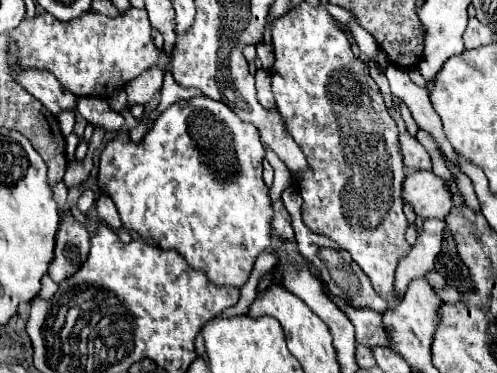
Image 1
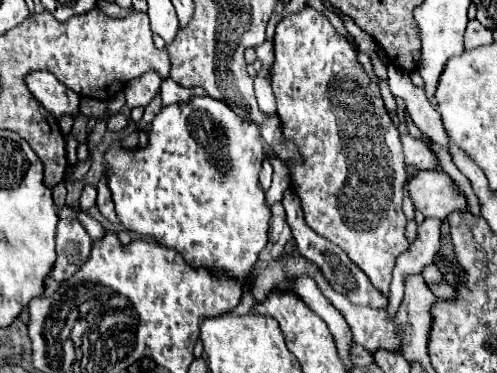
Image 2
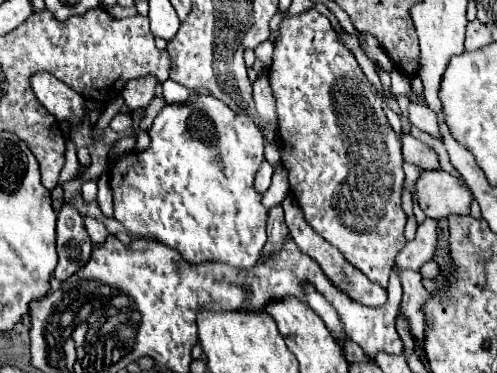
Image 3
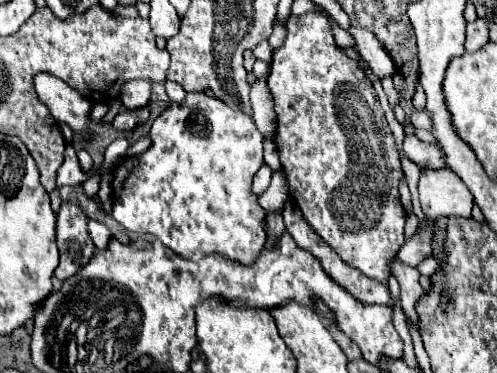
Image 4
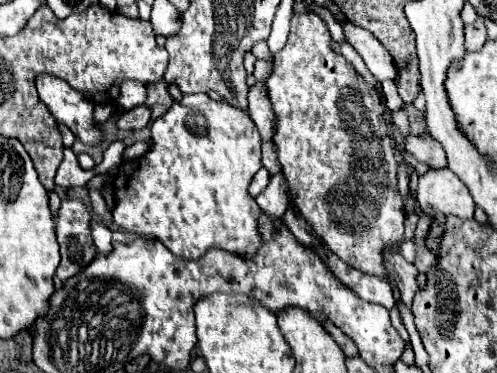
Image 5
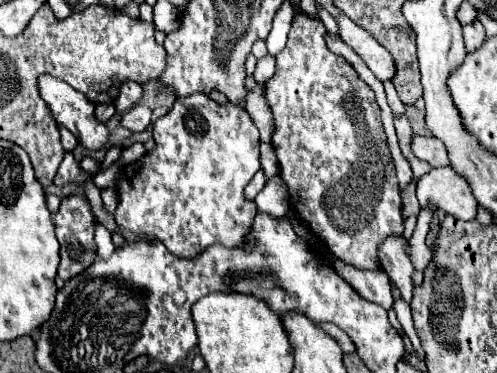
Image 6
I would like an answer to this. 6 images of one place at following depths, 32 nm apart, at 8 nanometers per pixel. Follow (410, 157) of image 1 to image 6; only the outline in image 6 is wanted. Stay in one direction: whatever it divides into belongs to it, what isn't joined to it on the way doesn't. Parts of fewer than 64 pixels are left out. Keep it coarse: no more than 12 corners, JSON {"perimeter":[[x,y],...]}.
{"perimeter":[[412,136],[416,158],[432,168],[448,166],[444,144],[432,136]]}

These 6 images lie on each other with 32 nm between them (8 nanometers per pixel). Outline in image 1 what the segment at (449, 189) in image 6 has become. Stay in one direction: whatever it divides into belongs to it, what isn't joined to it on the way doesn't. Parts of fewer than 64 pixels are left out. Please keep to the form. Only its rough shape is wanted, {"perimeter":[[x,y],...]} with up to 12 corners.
{"perimeter":[[408,172],[402,198],[422,220],[444,220],[450,192],[432,172]]}

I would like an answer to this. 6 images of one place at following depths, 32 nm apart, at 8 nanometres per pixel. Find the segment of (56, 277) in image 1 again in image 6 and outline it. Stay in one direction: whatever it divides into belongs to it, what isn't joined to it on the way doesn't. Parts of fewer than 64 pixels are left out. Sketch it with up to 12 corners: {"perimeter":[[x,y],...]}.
{"perimeter":[[82,196],[62,198],[54,216],[58,276],[94,262],[94,214]]}

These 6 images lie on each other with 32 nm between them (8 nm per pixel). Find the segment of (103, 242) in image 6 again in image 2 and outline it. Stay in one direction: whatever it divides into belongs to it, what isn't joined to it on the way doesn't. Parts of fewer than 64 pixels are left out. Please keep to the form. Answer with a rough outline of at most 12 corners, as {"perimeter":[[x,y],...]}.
{"perimeter":[[74,210],[80,224],[92,240],[102,236],[104,228],[98,220],[82,210]]}

